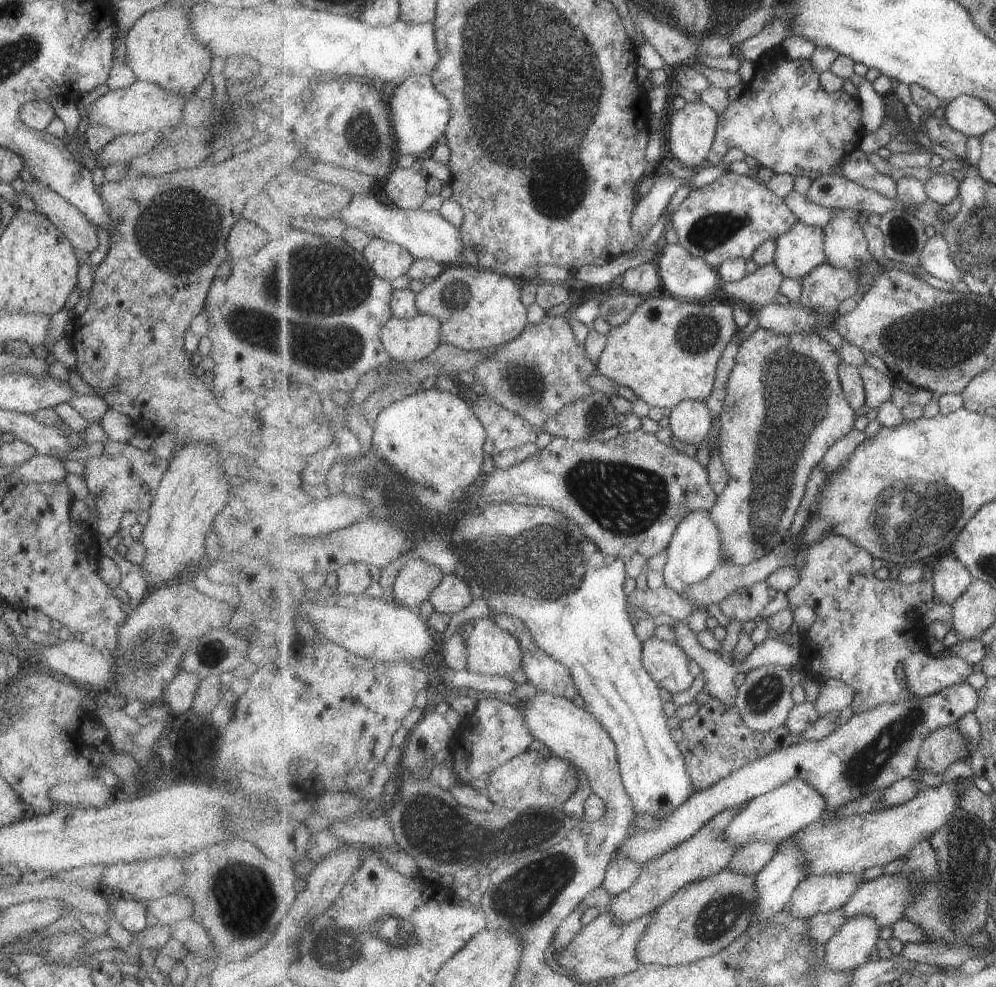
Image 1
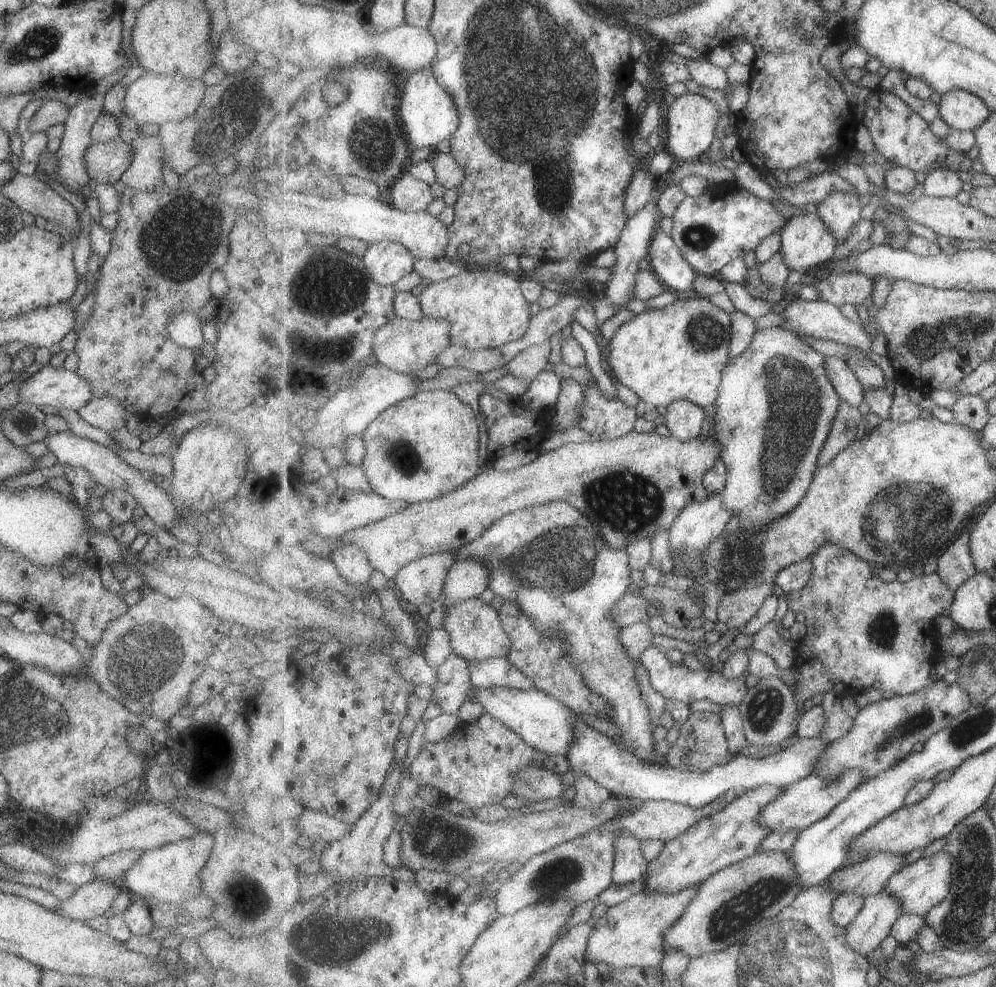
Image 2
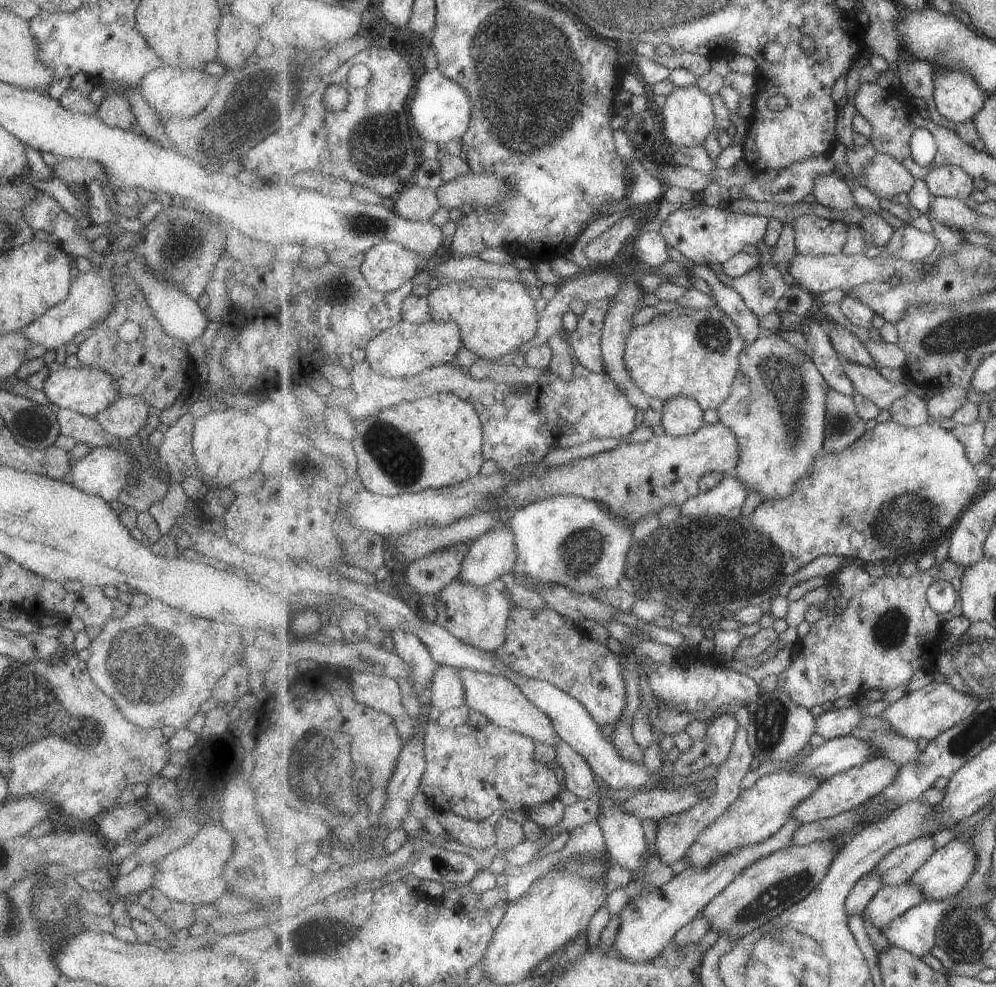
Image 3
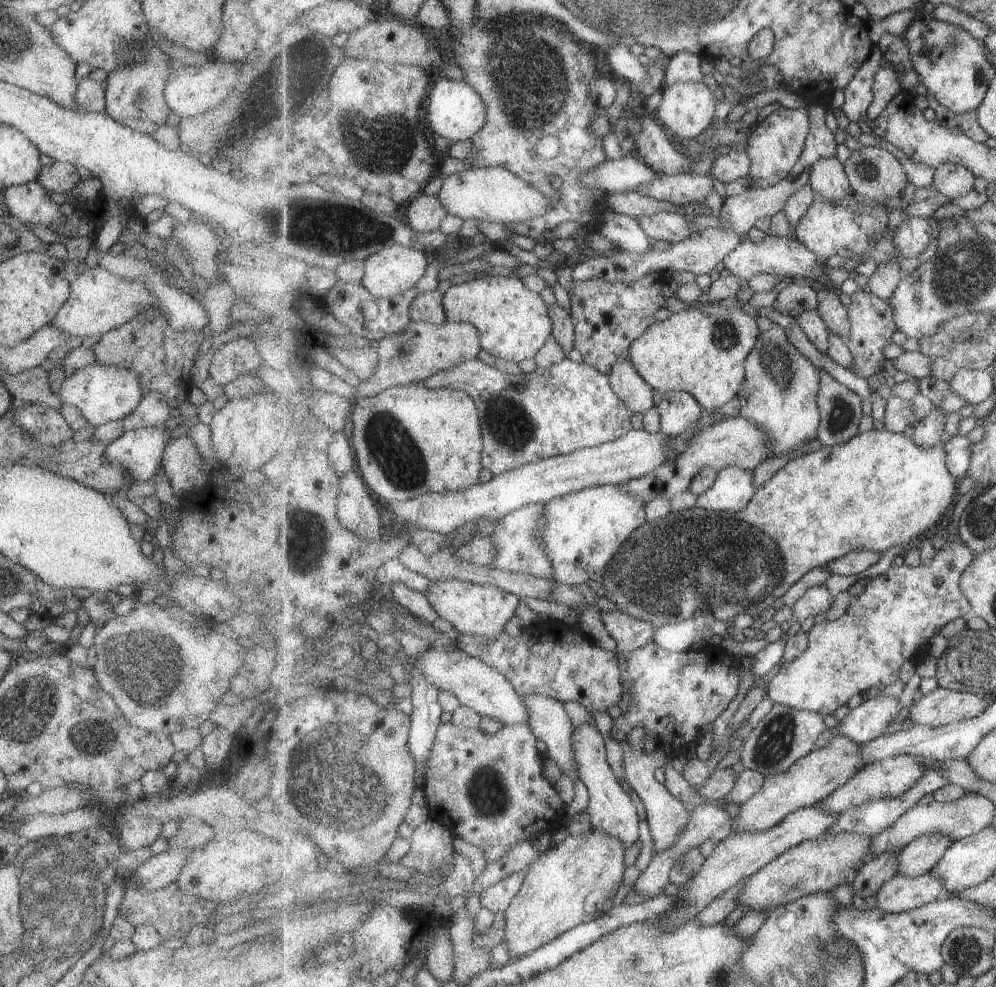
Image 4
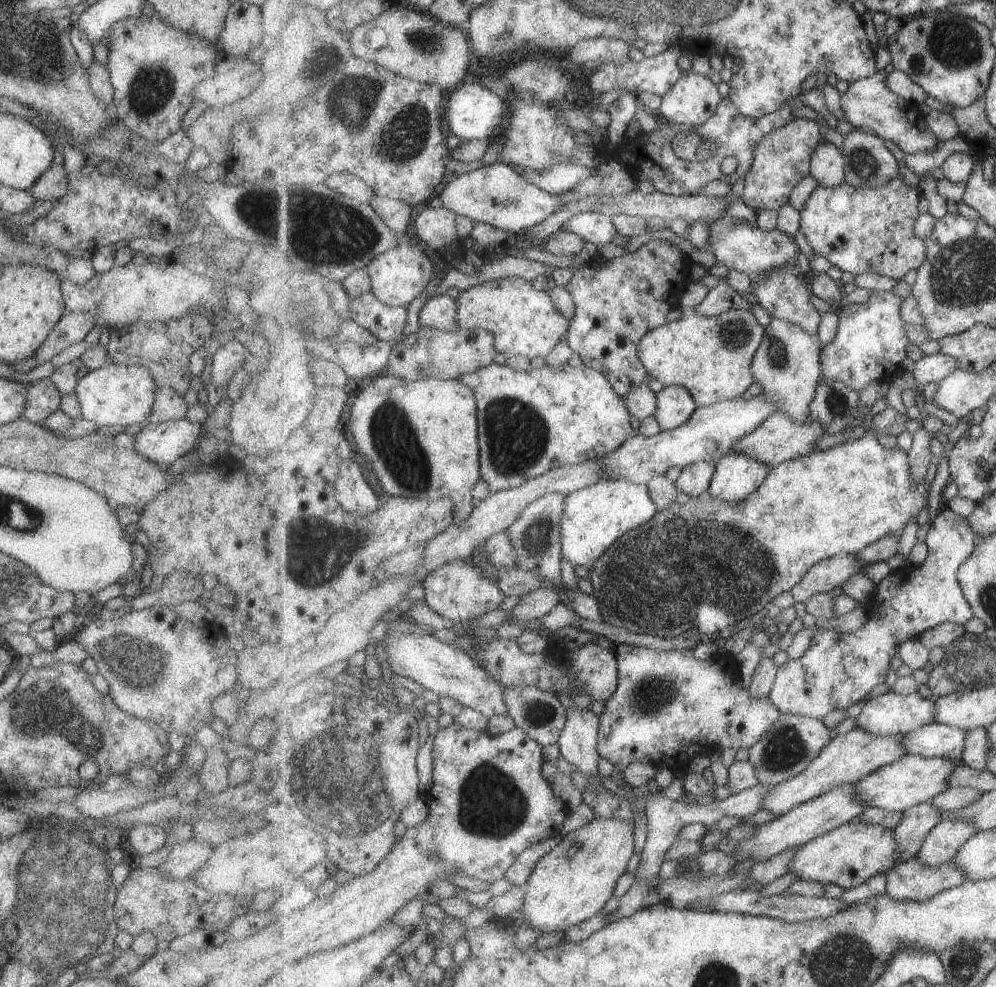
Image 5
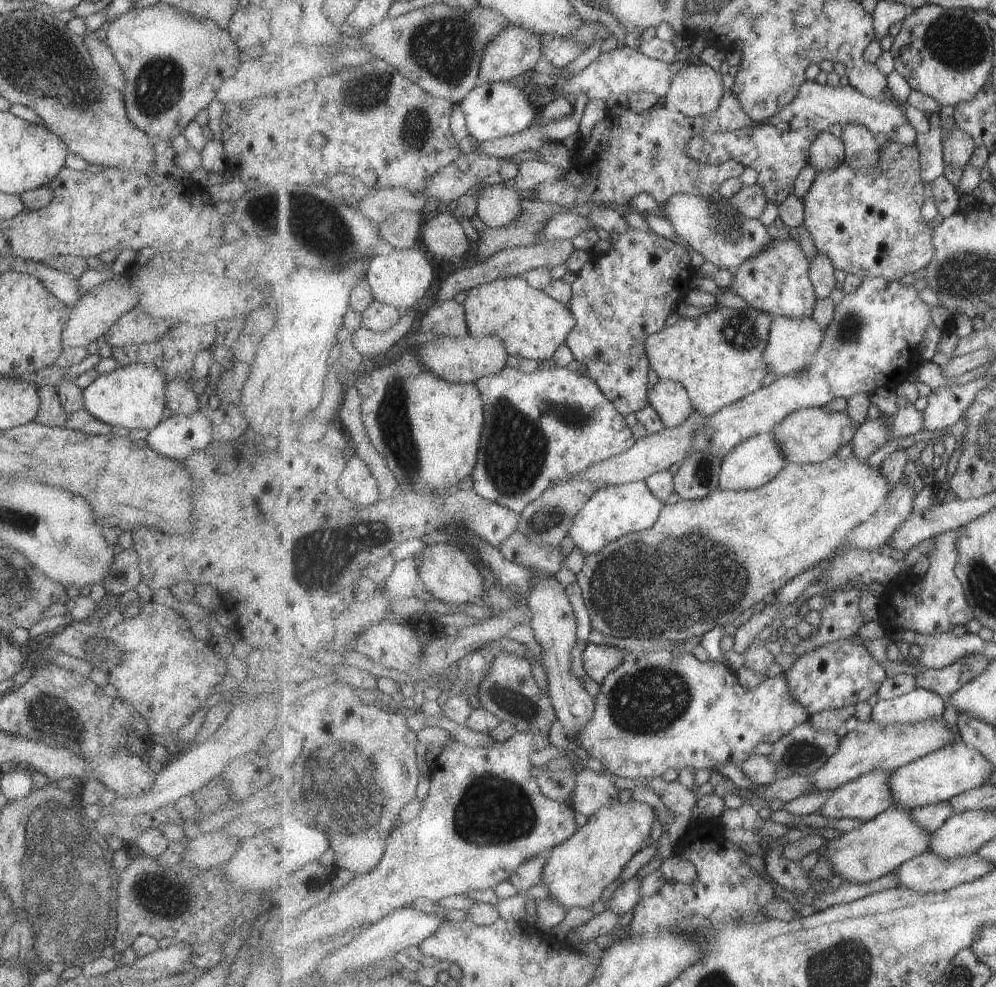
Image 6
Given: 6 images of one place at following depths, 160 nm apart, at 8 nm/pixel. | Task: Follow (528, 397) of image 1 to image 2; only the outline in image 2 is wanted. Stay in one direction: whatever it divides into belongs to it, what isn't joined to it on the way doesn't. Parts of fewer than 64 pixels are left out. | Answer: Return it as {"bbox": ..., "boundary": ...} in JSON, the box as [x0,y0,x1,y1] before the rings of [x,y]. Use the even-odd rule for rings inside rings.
{"bbox":[505,339,551,382],"boundary":[[[547,339],[540,345],[527,347],[523,352],[520,352],[506,364],[505,370],[509,375],[533,382],[547,366],[549,356],[551,356],[551,342]]]}

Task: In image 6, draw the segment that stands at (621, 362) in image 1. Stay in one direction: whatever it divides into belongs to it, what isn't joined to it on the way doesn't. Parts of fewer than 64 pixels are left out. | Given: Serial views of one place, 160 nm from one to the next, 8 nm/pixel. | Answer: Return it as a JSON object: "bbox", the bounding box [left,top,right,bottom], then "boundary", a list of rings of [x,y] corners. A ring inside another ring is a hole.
{"bbox":[646,305,774,415],"boundary":[[[749,305],[737,309],[719,307],[697,318],[681,318],[647,340],[646,349],[651,366],[661,380],[683,383],[695,410],[712,415],[763,387],[763,378],[770,373],[764,353],[769,346],[773,320],[774,316]]]}

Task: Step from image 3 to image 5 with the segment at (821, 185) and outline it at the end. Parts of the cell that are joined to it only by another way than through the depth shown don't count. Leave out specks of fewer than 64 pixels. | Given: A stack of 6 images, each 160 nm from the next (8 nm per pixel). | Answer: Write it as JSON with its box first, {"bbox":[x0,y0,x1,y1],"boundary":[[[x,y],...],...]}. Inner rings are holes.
{"bbox":[811,141,846,186],"boundary":[[[823,141],[819,143],[812,156],[811,175],[820,185],[837,186],[846,182],[846,162],[844,151],[835,144]]]}

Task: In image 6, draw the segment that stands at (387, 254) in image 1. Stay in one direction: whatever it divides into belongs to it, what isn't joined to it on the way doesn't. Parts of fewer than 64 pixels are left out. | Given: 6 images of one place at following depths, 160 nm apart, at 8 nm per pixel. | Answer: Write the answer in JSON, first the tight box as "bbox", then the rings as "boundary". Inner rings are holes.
{"bbox":[366,249,435,312],"boundary":[[[393,249],[388,255],[375,255],[368,268],[366,278],[372,286],[373,296],[377,301],[404,309],[405,312],[415,308],[417,302],[431,290],[435,274],[431,262],[425,258],[425,254],[413,249]]]}

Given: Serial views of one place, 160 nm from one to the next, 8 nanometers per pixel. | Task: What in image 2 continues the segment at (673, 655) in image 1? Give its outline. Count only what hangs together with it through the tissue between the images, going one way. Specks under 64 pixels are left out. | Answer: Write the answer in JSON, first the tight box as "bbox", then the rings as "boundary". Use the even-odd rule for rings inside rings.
{"bbox":[640,645,750,707],"boundary":[[[653,645],[641,655],[640,662],[647,670],[650,684],[655,691],[659,692],[665,699],[671,698],[673,701],[683,701],[687,705],[705,698],[705,700],[709,699],[723,707],[727,705],[739,707],[744,702],[744,698],[750,689],[745,682],[746,674],[728,679],[721,672],[709,671],[704,668],[693,672],[687,666],[677,666],[677,664],[671,662],[666,652],[661,652],[659,648],[655,648]]]}

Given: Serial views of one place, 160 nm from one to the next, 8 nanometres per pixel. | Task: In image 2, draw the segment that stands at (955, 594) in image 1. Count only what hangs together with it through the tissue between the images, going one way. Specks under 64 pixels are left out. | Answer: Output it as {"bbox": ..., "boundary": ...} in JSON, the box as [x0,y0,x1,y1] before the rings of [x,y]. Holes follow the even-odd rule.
{"bbox":[937,523,978,590],"boundary":[[[972,523],[937,557],[937,571],[943,580],[957,590],[966,580],[977,574],[978,568],[971,550]]]}

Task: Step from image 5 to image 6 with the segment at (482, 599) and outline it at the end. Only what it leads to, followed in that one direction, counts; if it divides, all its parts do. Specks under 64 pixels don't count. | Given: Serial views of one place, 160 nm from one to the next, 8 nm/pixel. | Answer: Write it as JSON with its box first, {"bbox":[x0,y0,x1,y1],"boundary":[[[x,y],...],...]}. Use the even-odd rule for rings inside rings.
{"bbox":[419,542,484,605],"boundary":[[[451,542],[426,545],[419,553],[420,577],[437,600],[452,605],[471,604],[481,601],[484,595],[484,576],[472,558],[459,546]]]}

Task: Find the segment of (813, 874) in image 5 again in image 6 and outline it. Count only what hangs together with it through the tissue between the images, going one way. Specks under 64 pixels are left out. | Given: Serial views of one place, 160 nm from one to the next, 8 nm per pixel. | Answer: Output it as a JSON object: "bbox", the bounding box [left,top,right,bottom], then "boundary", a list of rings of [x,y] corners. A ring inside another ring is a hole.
{"bbox":[823,806,933,883],"boundary":[[[893,806],[877,818],[862,822],[860,827],[827,842],[823,856],[832,862],[836,874],[843,876],[849,883],[877,880],[895,871],[904,862],[931,852],[933,832],[924,829],[912,812]]]}

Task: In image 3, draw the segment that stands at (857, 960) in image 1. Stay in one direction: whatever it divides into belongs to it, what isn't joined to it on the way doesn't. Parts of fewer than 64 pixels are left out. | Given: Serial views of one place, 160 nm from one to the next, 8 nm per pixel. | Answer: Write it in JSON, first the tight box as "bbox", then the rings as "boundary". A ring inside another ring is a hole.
{"bbox":[865,883,928,931],"boundary":[[[915,883],[884,886],[867,905],[865,918],[880,931],[911,907],[920,905],[928,898]]]}

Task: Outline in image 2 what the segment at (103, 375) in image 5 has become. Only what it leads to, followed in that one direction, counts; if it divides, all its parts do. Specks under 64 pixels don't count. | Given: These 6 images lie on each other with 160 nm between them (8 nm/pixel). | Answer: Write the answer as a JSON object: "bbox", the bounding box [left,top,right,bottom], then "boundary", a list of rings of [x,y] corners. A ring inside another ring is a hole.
{"bbox":[19,365,92,411],"boundary":[[[47,365],[27,377],[20,384],[19,401],[32,405],[76,411],[92,398],[87,379],[79,378],[75,371]]]}

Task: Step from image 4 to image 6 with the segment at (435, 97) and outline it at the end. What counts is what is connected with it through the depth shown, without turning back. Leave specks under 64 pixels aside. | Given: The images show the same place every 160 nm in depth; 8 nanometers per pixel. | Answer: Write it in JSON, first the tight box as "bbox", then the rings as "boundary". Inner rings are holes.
{"bbox":[459,81,541,143],"boundary":[[[519,81],[479,84],[459,105],[469,134],[481,143],[522,133],[531,128],[533,124],[540,123],[541,109],[536,107],[535,103],[531,102],[531,98],[523,92]]]}

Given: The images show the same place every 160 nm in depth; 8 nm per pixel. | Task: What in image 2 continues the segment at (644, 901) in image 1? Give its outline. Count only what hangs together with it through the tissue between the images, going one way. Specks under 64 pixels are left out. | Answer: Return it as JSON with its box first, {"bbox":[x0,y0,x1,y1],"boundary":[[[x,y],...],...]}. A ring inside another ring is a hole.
{"bbox":[645,784,784,893],"boundary":[[[770,784],[744,790],[729,806],[723,810],[702,818],[690,826],[683,834],[664,845],[659,856],[650,862],[648,881],[645,891],[678,893],[690,886],[703,883],[710,876],[753,856],[772,830],[763,826],[758,819],[762,810],[784,793],[784,787]]]}

